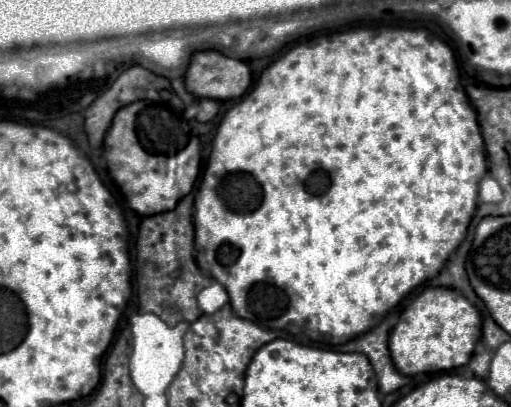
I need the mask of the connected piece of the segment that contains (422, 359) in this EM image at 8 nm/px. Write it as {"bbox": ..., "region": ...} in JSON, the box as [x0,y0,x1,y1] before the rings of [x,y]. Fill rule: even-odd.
{"bbox":[390,286,482,374],"region":[[[444,286],[428,287],[400,314],[390,334],[390,356],[402,374],[452,370],[470,360],[480,334],[482,318],[462,294]]]}

